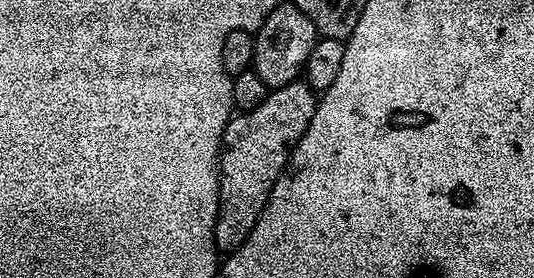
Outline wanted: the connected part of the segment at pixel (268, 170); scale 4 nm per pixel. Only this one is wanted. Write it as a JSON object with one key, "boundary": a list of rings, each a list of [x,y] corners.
{"boundary":[[[299,79],[279,89],[269,90],[260,107],[252,107],[231,116],[222,136],[222,151],[218,159],[218,218],[214,224],[214,242],[218,244],[219,250],[239,249],[248,235],[252,235],[252,227],[256,227],[256,219],[260,219],[276,179],[286,170],[291,149],[300,143],[304,131],[308,131],[308,123],[312,123],[317,106],[318,97],[313,87]]]}

